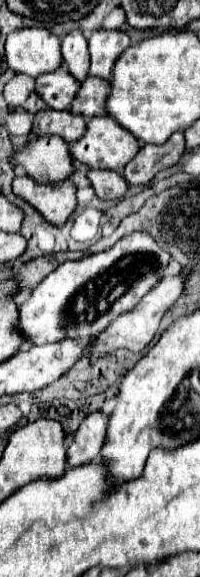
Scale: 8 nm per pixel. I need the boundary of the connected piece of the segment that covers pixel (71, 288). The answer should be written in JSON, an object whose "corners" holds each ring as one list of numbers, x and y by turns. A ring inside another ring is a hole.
{"corners":[[132,232,104,252,88,254,80,260,66,260,20,306,18,328,32,344,98,336,120,312,134,308,158,284,168,262,170,254,148,232]]}

